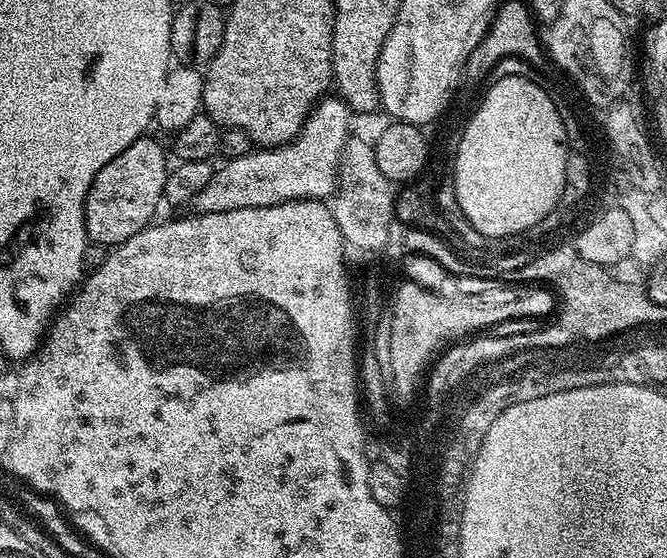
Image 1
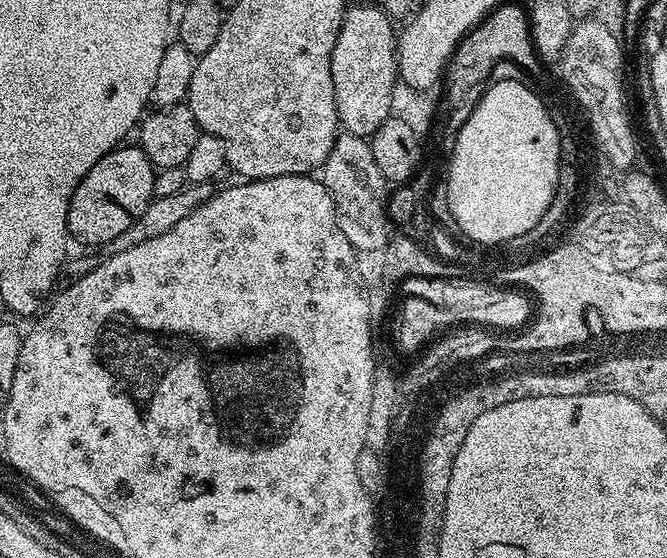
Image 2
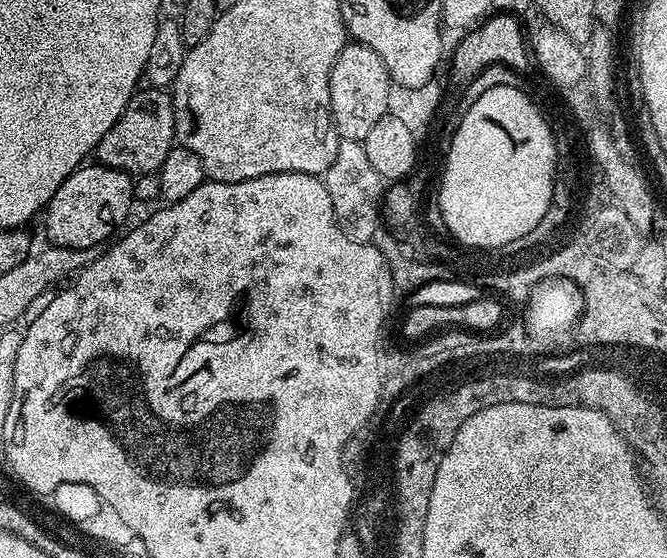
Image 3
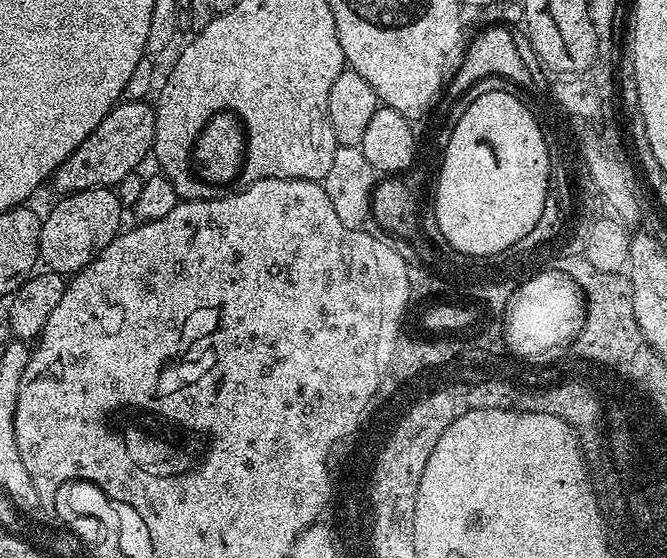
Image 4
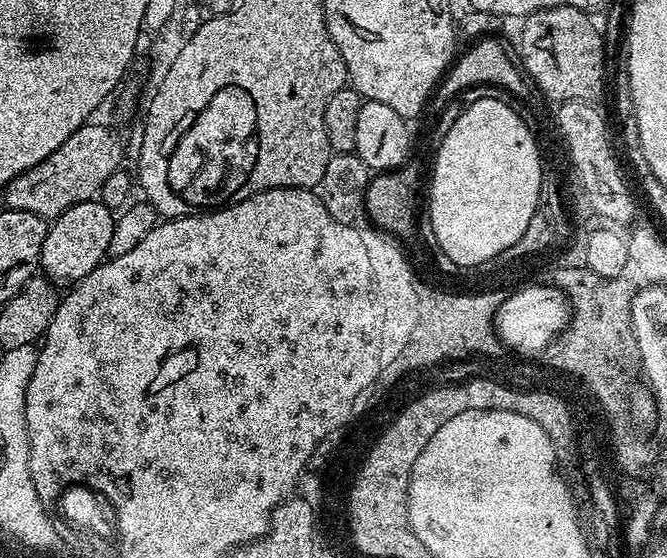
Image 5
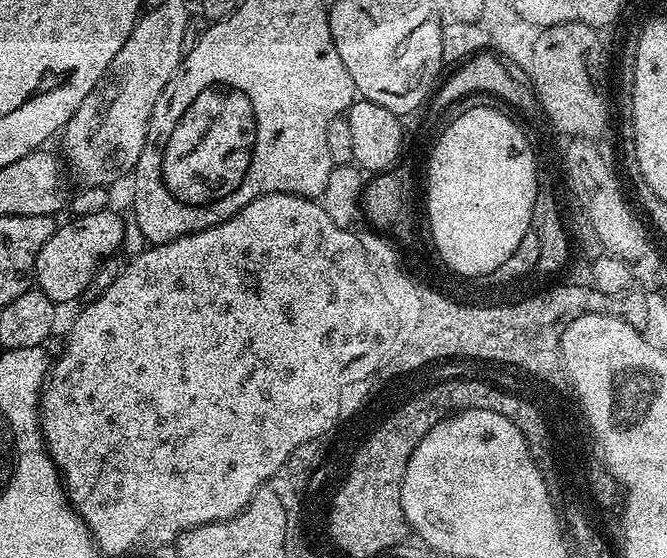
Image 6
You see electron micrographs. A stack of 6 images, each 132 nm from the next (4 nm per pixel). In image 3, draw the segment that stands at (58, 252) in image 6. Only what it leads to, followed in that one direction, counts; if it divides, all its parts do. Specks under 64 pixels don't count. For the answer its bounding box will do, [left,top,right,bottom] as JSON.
[42,162,134,248]

